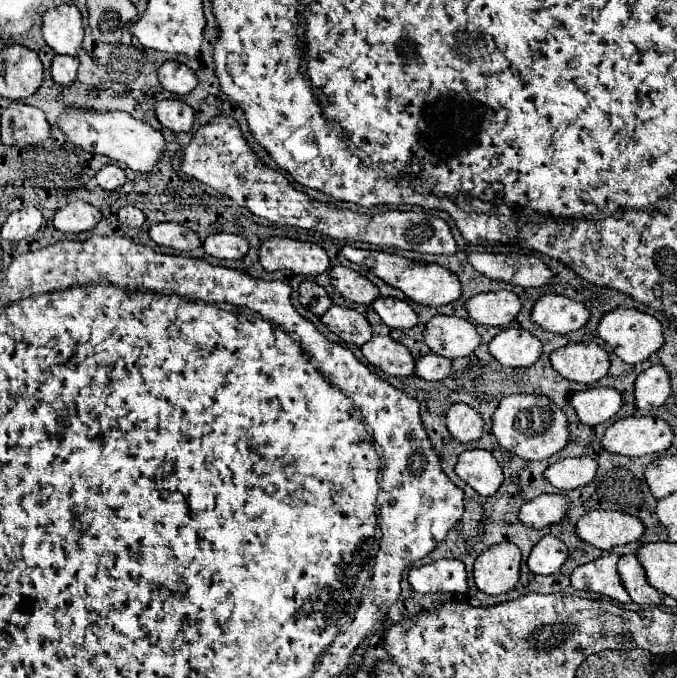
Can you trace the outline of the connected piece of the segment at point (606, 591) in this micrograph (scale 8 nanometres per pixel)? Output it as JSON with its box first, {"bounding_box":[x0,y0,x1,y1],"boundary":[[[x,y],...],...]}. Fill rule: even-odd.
{"bounding_box":[571,553,631,603],"boundary":[[[607,553],[591,563],[577,567],[571,573],[571,585],[575,589],[607,595],[617,603],[631,603],[631,597],[625,591],[623,581],[617,573],[617,561],[619,561],[619,555]]]}

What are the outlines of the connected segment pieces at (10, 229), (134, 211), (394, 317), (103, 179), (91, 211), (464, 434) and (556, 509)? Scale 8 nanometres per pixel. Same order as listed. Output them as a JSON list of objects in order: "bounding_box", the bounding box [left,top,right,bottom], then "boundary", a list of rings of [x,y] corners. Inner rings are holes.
[{"bounding_box":[1,207,43,243],"boundary":[[[25,207],[25,209],[13,211],[1,227],[1,239],[17,243],[37,233],[41,225],[43,225],[43,215],[37,207]]]},{"bounding_box":[117,205,145,227],"boundary":[[[133,205],[121,207],[119,213],[117,213],[117,217],[119,217],[119,221],[121,221],[123,225],[127,225],[127,227],[141,227],[141,225],[145,223],[143,211],[137,209],[137,207],[133,207]]]},{"bounding_box":[371,297,419,329],"boundary":[[[377,297],[371,305],[375,313],[381,317],[381,321],[395,329],[411,329],[419,323],[417,313],[411,309],[409,303],[391,299],[391,297]]]},{"bounding_box":[95,165,125,189],"boundary":[[[105,165],[101,171],[97,171],[95,179],[103,189],[119,189],[125,183],[125,171],[119,165]]]},{"bounding_box":[53,201,101,233],"boundary":[[[73,201],[61,207],[53,217],[55,229],[65,233],[91,231],[99,221],[101,221],[101,211],[85,201]]]},{"bounding_box":[447,403,483,443],"boundary":[[[455,403],[447,411],[447,429],[461,443],[481,439],[483,425],[483,417],[467,403]]]},{"bounding_box":[519,493,571,529],"boundary":[[[559,493],[539,495],[523,505],[523,509],[519,511],[519,521],[523,521],[529,527],[541,529],[565,519],[569,507],[571,501],[567,495],[559,495]]]}]

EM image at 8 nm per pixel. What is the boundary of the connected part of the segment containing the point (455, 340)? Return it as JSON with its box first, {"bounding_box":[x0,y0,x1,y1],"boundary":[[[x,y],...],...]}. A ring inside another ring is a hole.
{"bounding_box":[423,315,481,359],"boundary":[[[451,315],[433,317],[425,325],[423,339],[431,351],[449,359],[471,355],[481,345],[481,335],[475,325],[467,319]]]}

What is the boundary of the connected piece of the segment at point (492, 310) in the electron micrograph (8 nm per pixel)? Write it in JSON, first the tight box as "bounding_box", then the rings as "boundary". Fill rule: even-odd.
{"bounding_box":[467,291,521,327],"boundary":[[[495,291],[495,293],[479,293],[471,301],[467,301],[467,311],[471,321],[507,327],[521,313],[521,297],[513,291]]]}

